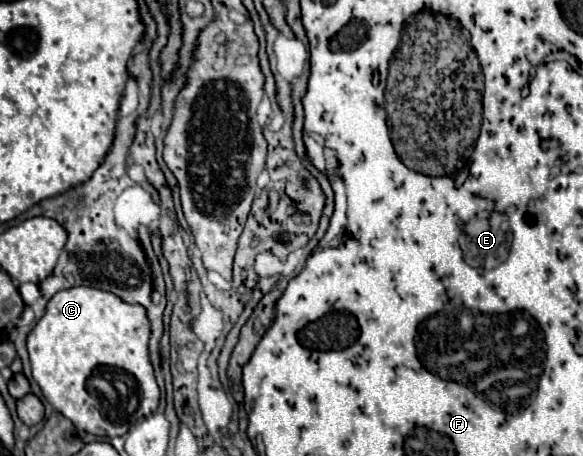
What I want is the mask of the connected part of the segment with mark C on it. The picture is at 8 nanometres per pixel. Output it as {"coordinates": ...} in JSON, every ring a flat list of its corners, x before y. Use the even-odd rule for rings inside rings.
{"coordinates":[[74,286,56,292,44,310,44,316,36,322,28,334,26,346,32,366,32,376,38,382,44,398,54,410,64,414,78,430,94,436,122,436,140,418,152,414,160,402,160,390,154,378,154,370,148,358,150,322,146,310,138,304,126,304,116,294,90,286],[112,388,116,398,112,398]]}

